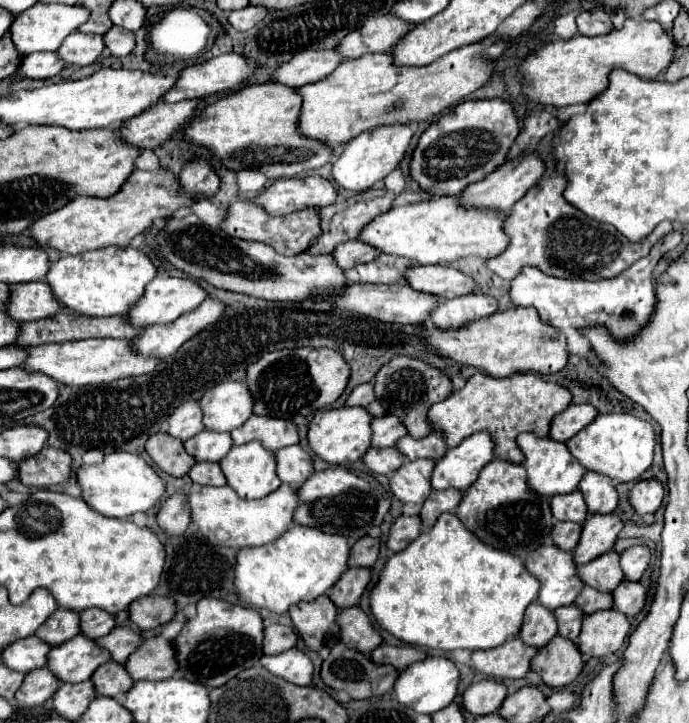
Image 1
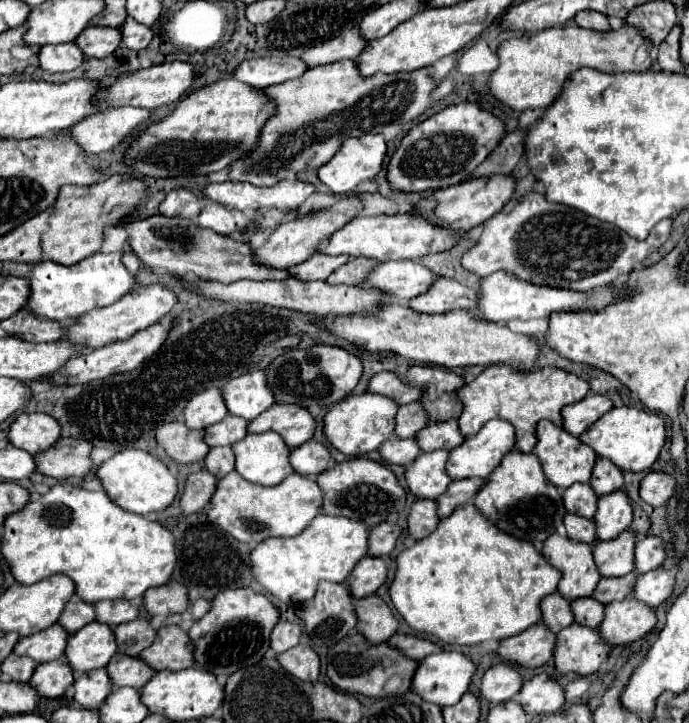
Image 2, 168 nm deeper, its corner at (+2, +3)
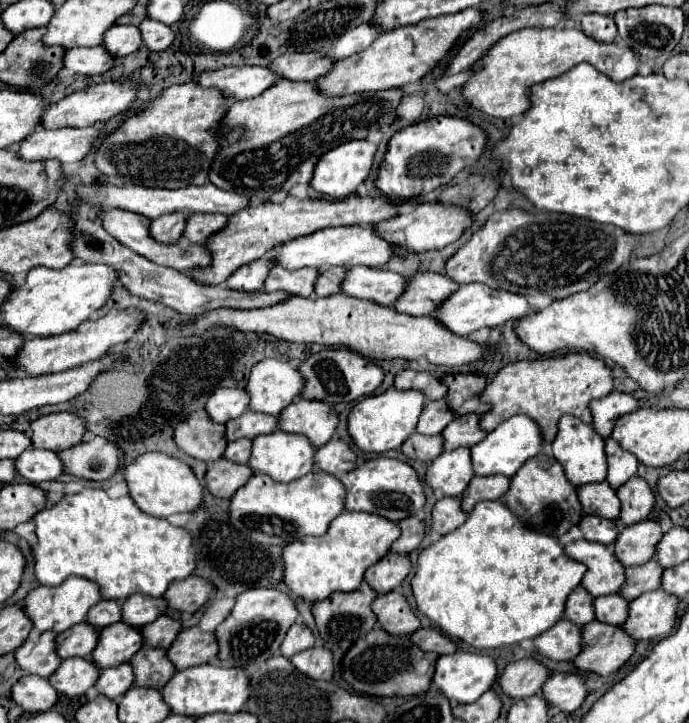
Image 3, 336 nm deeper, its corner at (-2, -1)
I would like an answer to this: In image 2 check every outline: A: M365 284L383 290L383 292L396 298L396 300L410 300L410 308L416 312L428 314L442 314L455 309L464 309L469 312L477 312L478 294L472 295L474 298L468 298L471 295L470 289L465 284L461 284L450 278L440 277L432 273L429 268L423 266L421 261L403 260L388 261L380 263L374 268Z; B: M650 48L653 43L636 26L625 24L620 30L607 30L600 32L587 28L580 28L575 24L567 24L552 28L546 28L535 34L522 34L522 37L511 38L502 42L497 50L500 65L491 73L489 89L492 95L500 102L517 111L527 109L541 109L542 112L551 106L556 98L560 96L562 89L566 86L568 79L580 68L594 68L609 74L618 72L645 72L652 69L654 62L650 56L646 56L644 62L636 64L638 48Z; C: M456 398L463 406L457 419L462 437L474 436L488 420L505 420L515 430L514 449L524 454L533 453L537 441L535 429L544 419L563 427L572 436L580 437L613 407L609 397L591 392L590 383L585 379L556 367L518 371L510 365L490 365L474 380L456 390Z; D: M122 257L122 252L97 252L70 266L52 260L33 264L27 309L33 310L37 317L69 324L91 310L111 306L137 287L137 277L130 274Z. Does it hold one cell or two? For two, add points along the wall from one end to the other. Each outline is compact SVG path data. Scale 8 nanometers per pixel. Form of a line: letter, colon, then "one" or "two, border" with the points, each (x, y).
A: two, border (440, 277), (425, 292), (409, 299)
B: one
C: two, border (590, 390), (586, 395), (577, 401), (566, 404), (560, 410), (563, 426)
D: one

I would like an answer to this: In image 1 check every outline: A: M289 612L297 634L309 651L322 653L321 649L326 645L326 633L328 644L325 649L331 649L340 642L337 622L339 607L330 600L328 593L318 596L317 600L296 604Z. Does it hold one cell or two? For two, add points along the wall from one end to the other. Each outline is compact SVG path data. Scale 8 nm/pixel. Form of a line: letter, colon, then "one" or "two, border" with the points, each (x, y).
A: one

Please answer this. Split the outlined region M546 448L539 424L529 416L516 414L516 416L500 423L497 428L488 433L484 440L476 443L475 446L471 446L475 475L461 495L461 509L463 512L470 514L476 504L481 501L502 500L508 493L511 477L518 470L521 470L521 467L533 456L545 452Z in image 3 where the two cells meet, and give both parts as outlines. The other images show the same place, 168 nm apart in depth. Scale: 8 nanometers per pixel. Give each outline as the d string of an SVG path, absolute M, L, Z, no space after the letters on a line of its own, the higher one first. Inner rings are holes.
M516 414L500 423L497 428L488 433L484 440L471 446L474 473L477 476L503 474L503 476L512 477L529 459L545 452L546 448L539 424L529 416Z
M496 474L491 476L477 476L471 478L468 487L461 495L461 509L464 513L470 514L476 504L486 500L503 499L508 493L511 477Z

